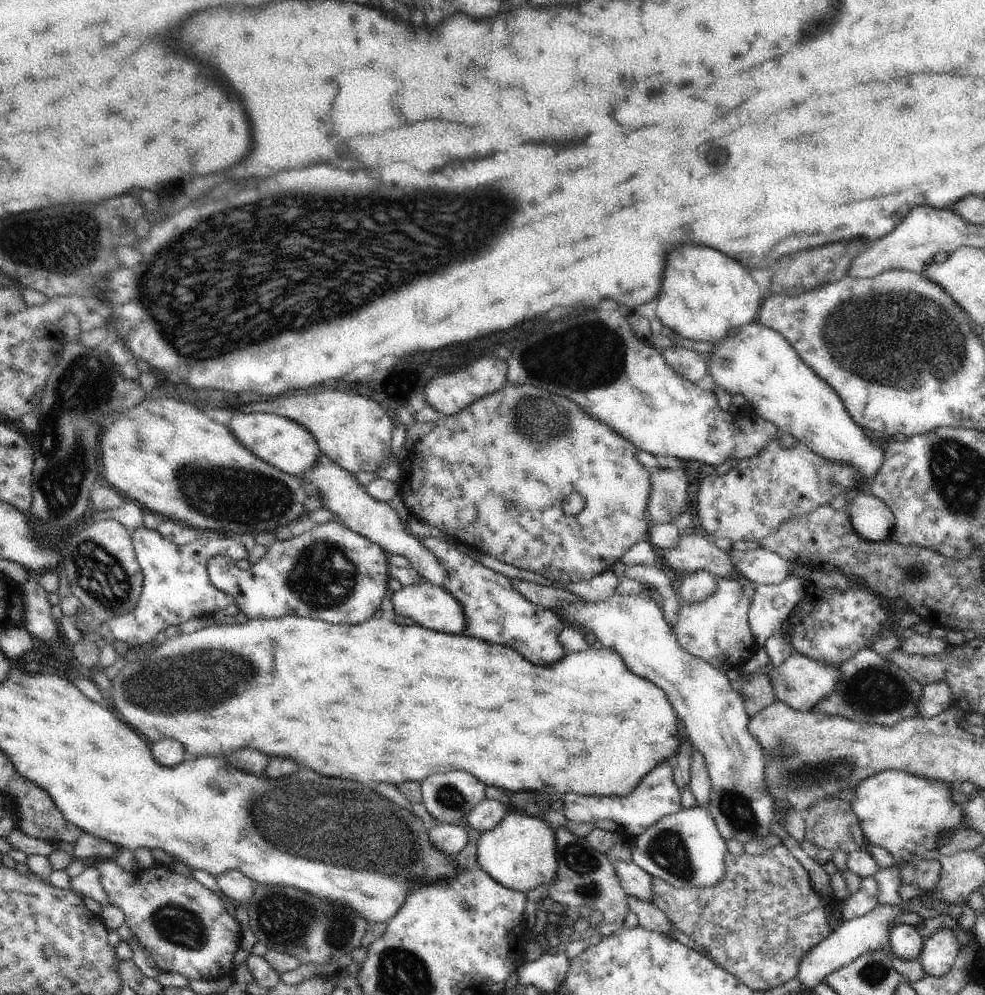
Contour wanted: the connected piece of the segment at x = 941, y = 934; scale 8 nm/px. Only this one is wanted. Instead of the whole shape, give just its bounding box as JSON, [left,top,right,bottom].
[918,928,960,976]

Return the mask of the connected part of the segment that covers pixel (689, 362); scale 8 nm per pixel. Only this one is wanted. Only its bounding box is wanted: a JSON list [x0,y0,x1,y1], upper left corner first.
[662,345,708,385]

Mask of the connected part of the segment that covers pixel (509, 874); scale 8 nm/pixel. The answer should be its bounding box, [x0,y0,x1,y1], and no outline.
[477,810,558,892]

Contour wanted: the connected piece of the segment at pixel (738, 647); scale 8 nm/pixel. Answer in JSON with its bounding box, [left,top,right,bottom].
[673,576,759,673]

